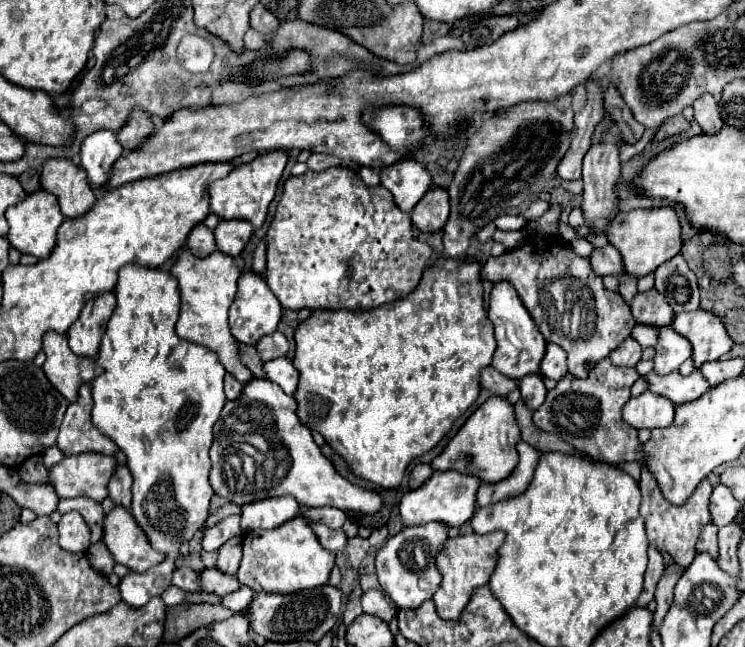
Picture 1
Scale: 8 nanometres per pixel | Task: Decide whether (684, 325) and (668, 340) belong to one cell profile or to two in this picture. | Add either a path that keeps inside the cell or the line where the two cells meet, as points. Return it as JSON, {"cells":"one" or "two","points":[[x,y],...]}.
{"cells":"two","points":[[671,326],[677,333],[679,333],[679,335],[682,335],[684,338],[687,338],[689,340],[689,343],[691,343],[692,358]]}

